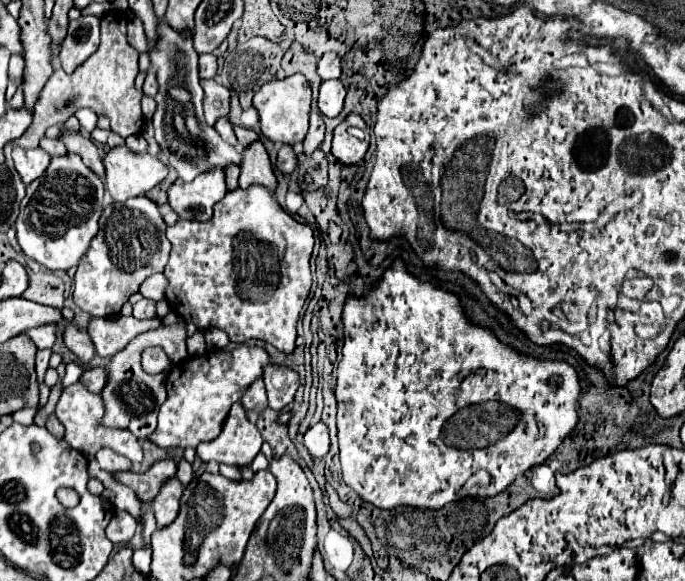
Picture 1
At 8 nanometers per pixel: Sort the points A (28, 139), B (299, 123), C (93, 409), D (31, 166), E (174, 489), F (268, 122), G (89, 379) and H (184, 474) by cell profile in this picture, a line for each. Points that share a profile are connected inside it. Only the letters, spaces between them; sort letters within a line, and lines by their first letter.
A
B F
C
D
E
G
H

